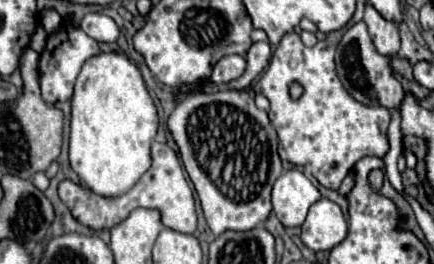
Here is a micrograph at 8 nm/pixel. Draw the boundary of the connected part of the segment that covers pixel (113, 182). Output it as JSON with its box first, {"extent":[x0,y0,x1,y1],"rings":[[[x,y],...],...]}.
{"extent":[69,52,159,196],"rings":[[[113,52],[89,58],[75,82],[75,94],[71,98],[71,138],[69,138],[69,164],[77,172],[81,184],[99,196],[121,196],[129,192],[137,180],[151,166],[151,142],[159,128],[157,106],[147,92],[143,76],[125,54]]]}

